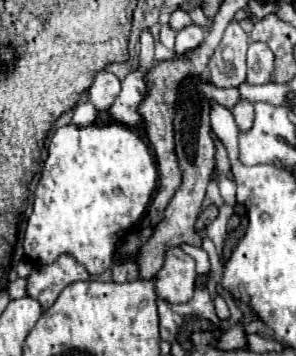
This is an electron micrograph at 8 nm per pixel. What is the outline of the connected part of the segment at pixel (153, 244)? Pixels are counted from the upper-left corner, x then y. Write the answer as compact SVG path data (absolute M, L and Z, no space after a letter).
M186 78L180 88L180 98L176 104L176 118L174 118L174 132L176 132L176 156L182 168L182 184L168 202L168 208L164 212L162 222L154 230L152 238L140 248L138 252L138 264L140 264L140 278L154 278L158 268L164 264L166 248L174 248L180 244L194 244L200 246L202 238L194 230L194 222L198 218L206 186L214 172L214 142L210 136L210 106L208 100L216 100L218 104L226 108L234 108L234 104L240 100L238 90L224 90L216 88L212 82L202 82L200 78Z

